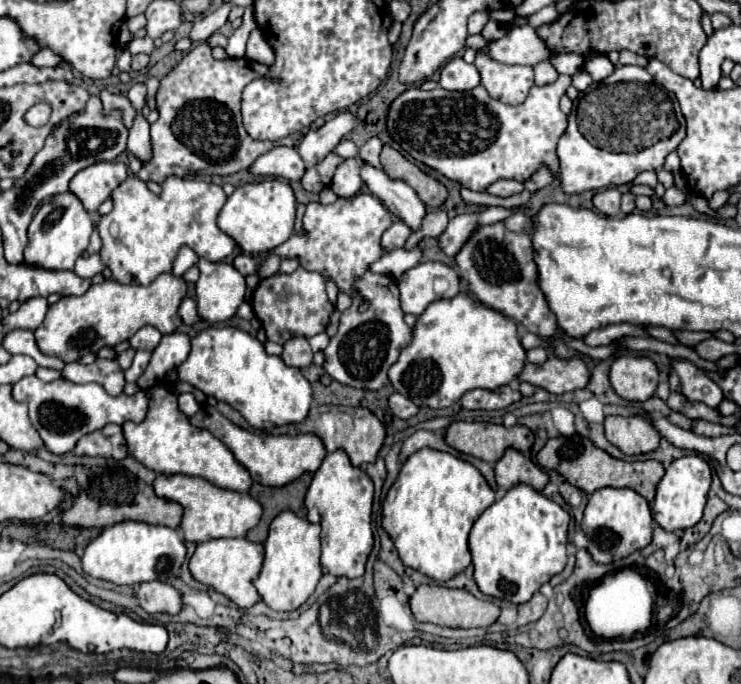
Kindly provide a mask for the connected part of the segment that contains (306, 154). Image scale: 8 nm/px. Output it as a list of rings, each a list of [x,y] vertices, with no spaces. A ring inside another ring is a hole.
[[[341,112],[327,120],[319,130],[309,130],[301,144],[297,146],[297,152],[305,166],[319,164],[339,144],[339,140],[355,128],[355,124],[357,124],[355,114]]]

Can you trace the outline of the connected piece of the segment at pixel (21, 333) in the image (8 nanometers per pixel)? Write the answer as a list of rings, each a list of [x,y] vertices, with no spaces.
[[[15,328],[11,332],[7,332],[1,340],[1,346],[11,352],[11,354],[27,354],[31,356],[39,366],[43,368],[55,368],[55,370],[61,370],[63,368],[63,360],[55,358],[55,356],[47,356],[43,354],[37,344],[33,342],[33,332],[31,330],[21,330],[21,328]]]

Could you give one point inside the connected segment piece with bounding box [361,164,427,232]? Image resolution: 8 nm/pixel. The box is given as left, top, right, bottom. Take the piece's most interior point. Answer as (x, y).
(399, 198)

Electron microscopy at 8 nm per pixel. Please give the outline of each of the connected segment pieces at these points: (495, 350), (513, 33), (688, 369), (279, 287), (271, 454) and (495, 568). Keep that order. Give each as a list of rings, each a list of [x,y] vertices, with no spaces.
[[[467,292],[449,300],[431,302],[411,332],[411,344],[401,348],[397,362],[389,368],[393,390],[417,406],[449,408],[465,392],[507,386],[519,376],[525,350],[517,336],[517,324],[501,312],[479,304]]]
[[[533,26],[511,28],[507,32],[507,36],[503,36],[501,40],[495,40],[483,52],[505,64],[535,66],[541,60],[549,58],[547,44],[543,44],[543,40],[539,40],[539,34],[535,32]]]
[[[673,360],[671,366],[681,380],[681,394],[687,400],[703,402],[709,408],[717,408],[721,404],[723,400],[721,388],[711,378],[707,378],[707,374],[701,368],[691,364],[689,360]]]
[[[297,268],[291,274],[279,272],[263,278],[253,292],[251,306],[255,316],[261,320],[267,338],[277,344],[285,344],[293,336],[311,338],[319,332],[325,332],[329,316],[333,312],[333,304],[325,292],[323,276],[319,276],[319,272],[307,272],[305,268]]]
[[[203,404],[201,410],[191,416],[191,424],[195,428],[209,430],[215,438],[219,438],[235,456],[235,460],[249,470],[253,482],[263,486],[285,486],[299,478],[305,472],[315,472],[325,458],[325,446],[315,434],[297,434],[297,436],[257,436],[251,434],[233,422],[229,422],[223,414],[219,414],[213,406]]]
[[[517,484],[501,500],[493,502],[473,524],[469,534],[469,550],[473,556],[473,578],[479,590],[487,596],[509,600],[513,604],[529,602],[541,584],[561,574],[567,562],[567,526],[571,516],[551,498],[533,490],[527,484]]]

